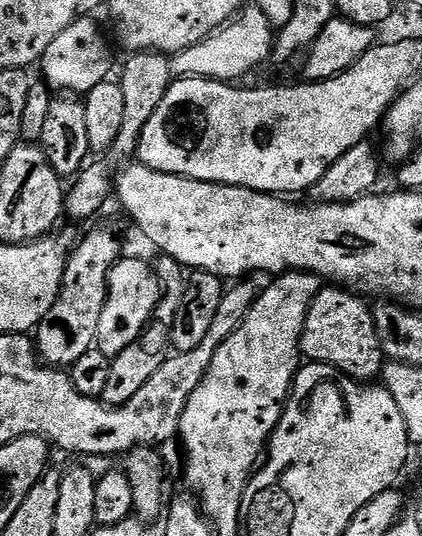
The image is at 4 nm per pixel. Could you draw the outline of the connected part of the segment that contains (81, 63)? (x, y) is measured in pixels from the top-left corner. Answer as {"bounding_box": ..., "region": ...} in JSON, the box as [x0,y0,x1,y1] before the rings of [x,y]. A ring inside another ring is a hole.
{"bounding_box":[41,17,112,96],"region":[[[80,17],[64,28],[41,56],[43,79],[53,91],[64,90],[66,94],[84,96],[111,77],[112,54],[103,34],[93,22],[89,17]]]}

